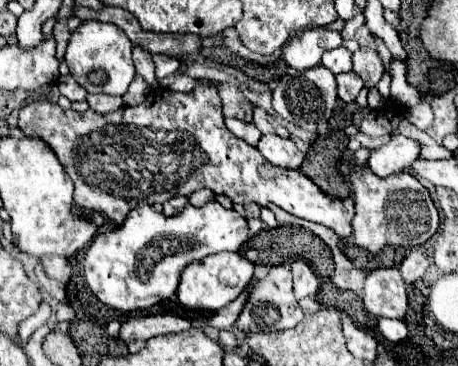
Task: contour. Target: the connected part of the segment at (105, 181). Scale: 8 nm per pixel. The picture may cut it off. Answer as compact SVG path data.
M198 85L192 93L176 93L164 87L150 91L138 107L122 107L116 113L98 115L92 109L84 113L76 113L74 109L62 109L58 103L52 101L36 101L28 103L18 113L18 127L24 135L38 137L50 145L50 149L60 159L64 171L74 181L74 203L88 209L102 213L106 219L114 223L122 223L128 211L138 207L140 203L164 203L174 195L192 195L200 189L212 189L218 195L226 195L232 203L258 203L268 205L274 203L284 211L302 217L306 221L314 221L334 229L342 239L350 237L352 233L352 219L354 219L354 201L344 199L336 201L326 197L302 171L290 171L282 167L270 165L256 147L248 145L246 141L234 137L222 117L220 97L218 91L210 85Z

